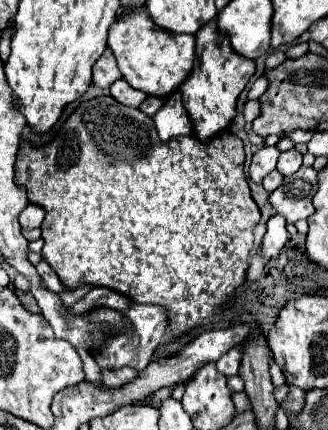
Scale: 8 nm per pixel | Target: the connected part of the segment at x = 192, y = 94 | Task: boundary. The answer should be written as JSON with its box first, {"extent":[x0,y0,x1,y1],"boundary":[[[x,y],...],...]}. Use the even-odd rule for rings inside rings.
{"extent":[180,18,254,140],"boundary":[[[216,18],[214,22],[208,22],[198,30],[194,68],[180,86],[184,106],[192,116],[194,134],[198,138],[210,140],[230,124],[230,120],[236,114],[236,100],[244,90],[244,86],[248,84],[248,80],[252,78],[252,74],[254,74],[254,60],[240,58],[240,54],[232,54],[232,50],[228,50],[228,38],[220,34]]]}

